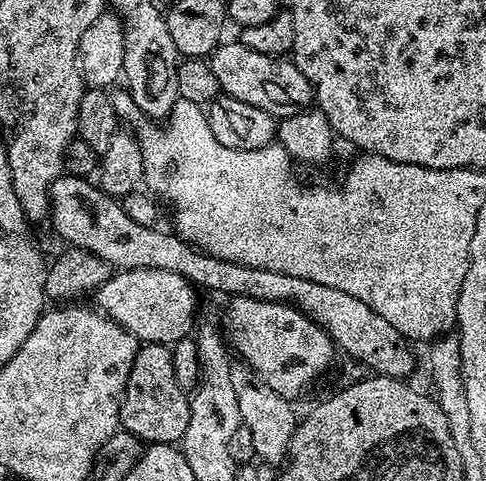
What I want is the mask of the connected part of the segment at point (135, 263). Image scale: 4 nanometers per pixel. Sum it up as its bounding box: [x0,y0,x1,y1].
[48,174,413,378]

